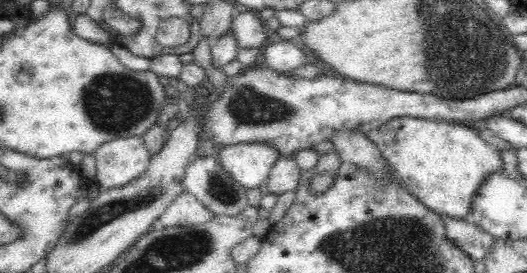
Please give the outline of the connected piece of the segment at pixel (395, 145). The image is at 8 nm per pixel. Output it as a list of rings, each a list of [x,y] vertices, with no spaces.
[[[401,116],[374,124],[365,131],[368,138],[385,156],[402,188],[413,194],[421,204],[437,213],[437,215],[468,220],[473,196],[481,182],[490,173],[503,172],[498,149],[492,145],[489,146],[477,134],[477,124]]]

